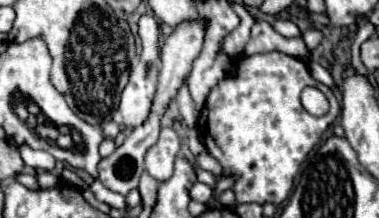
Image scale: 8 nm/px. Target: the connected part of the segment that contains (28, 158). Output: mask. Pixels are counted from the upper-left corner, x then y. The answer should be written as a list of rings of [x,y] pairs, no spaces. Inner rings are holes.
[[[27,143],[19,145],[17,149],[19,149],[19,153],[21,153],[21,159],[23,159],[29,167],[33,167],[33,169],[53,171],[53,167],[55,167],[55,159],[53,159],[53,155],[49,155],[47,151],[35,151],[35,149],[31,149]]]

